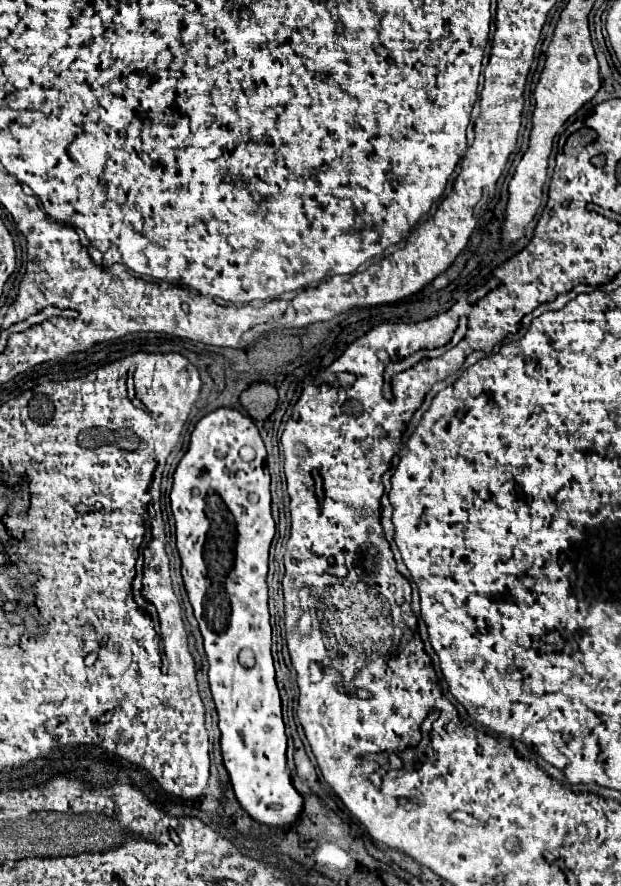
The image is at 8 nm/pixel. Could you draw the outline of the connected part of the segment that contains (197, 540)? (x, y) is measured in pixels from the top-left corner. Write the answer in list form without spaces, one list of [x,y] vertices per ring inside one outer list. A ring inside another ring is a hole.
[[[217,408],[203,416],[191,432],[189,450],[185,452],[173,474],[173,490],[169,498],[175,520],[176,547],[181,556],[181,574],[185,590],[205,640],[205,654],[209,660],[209,684],[213,700],[217,704],[219,728],[223,732],[223,764],[231,776],[237,800],[253,820],[275,828],[289,828],[299,820],[299,814],[303,810],[303,798],[293,788],[287,770],[287,738],[281,720],[281,698],[275,684],[275,668],[271,658],[267,568],[269,546],[277,530],[271,516],[271,478],[265,466],[265,458],[267,450],[253,420],[241,414],[239,410]],[[241,648],[251,648],[255,652],[257,662],[253,668],[243,668],[239,664],[237,654]]]

